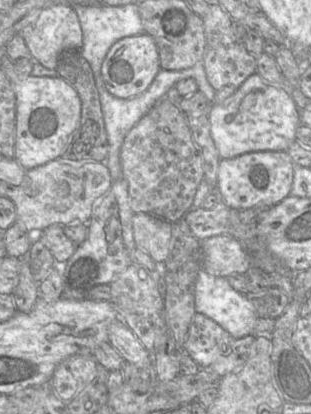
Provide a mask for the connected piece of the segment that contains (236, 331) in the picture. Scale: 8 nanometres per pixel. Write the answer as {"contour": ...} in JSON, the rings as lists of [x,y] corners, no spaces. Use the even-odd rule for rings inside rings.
{"contour":[[[201,269],[195,282],[195,311],[213,319],[234,339],[253,334],[258,316],[248,296],[237,292],[226,277],[214,276]]]}

